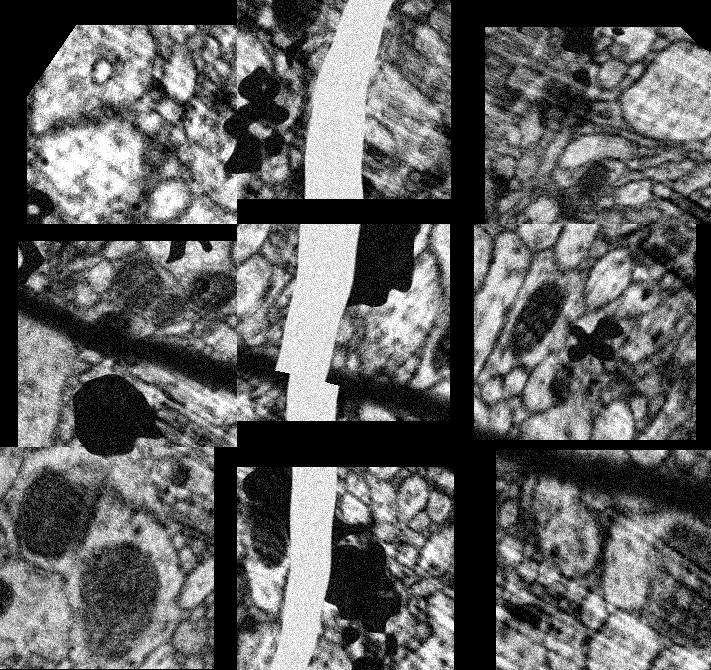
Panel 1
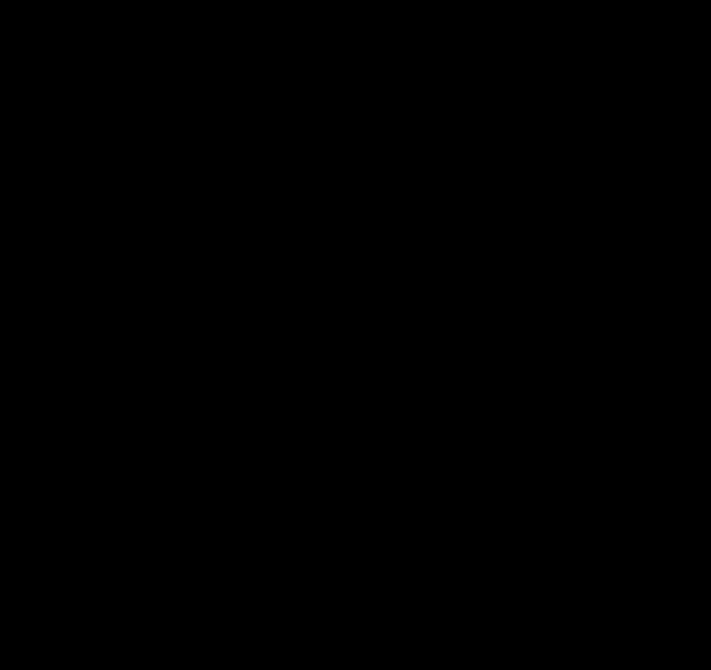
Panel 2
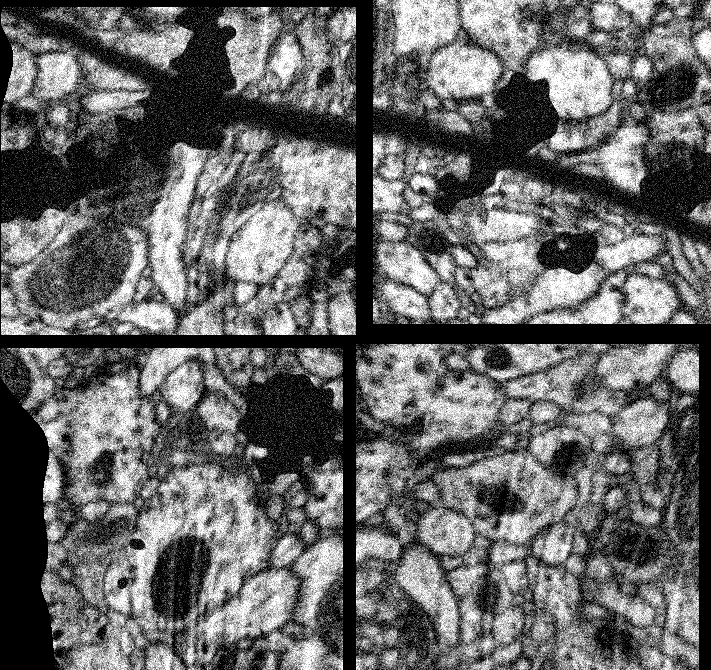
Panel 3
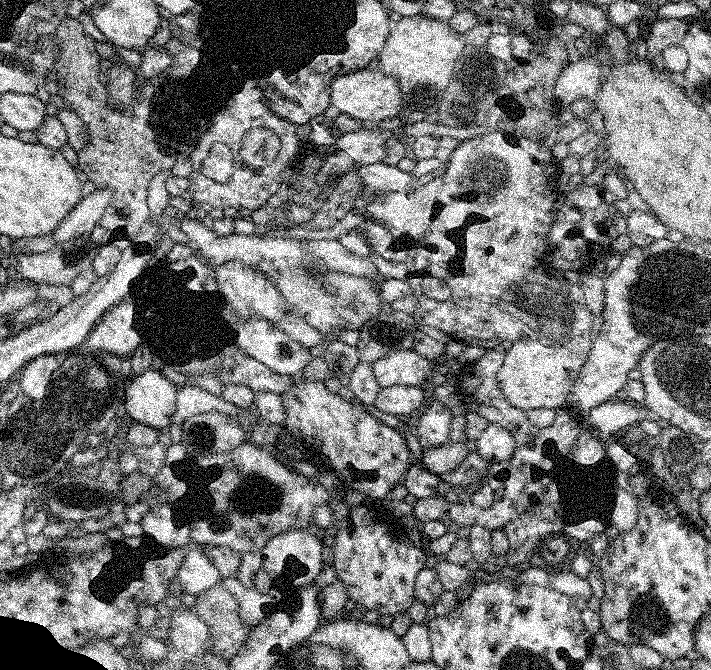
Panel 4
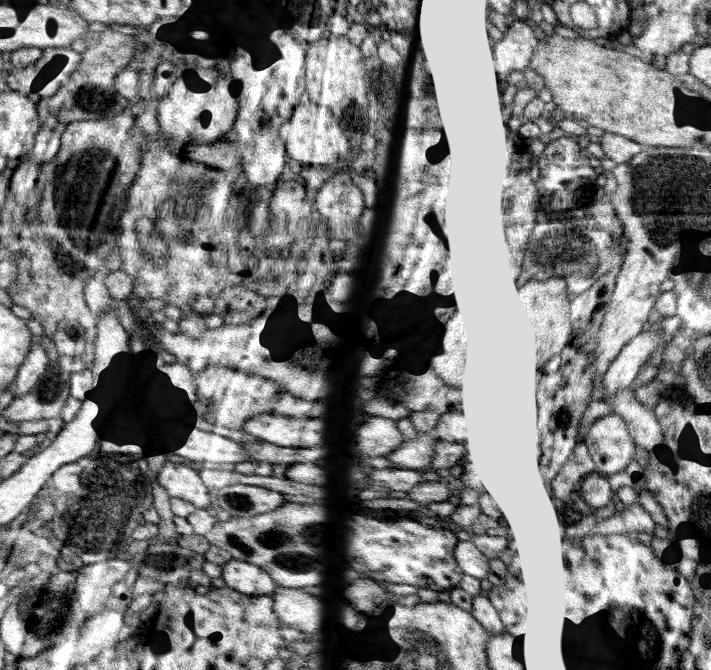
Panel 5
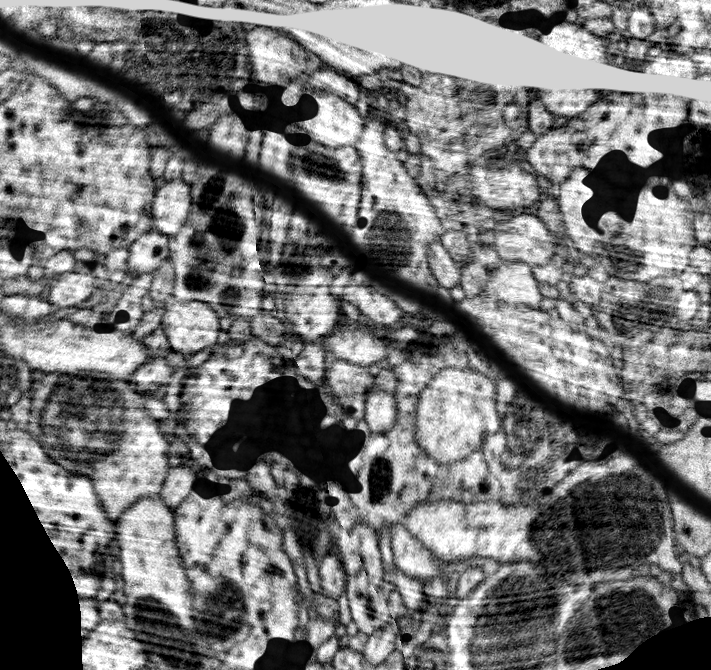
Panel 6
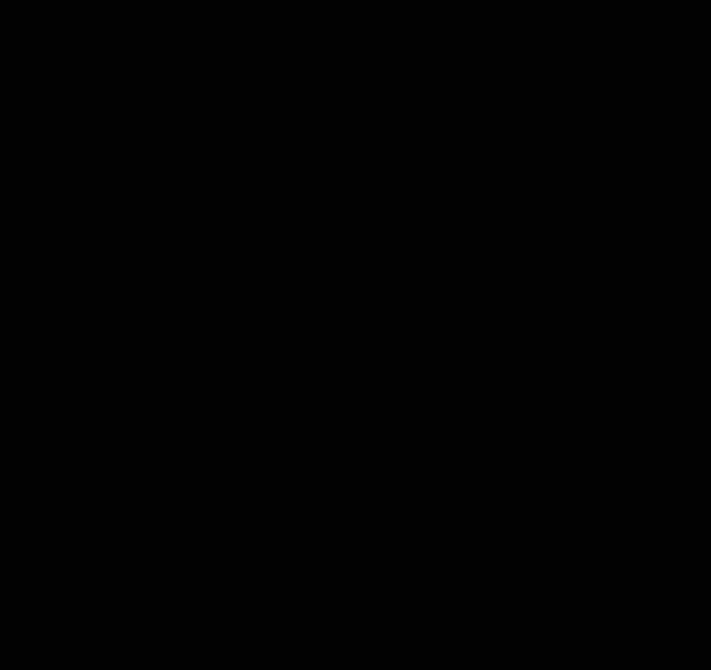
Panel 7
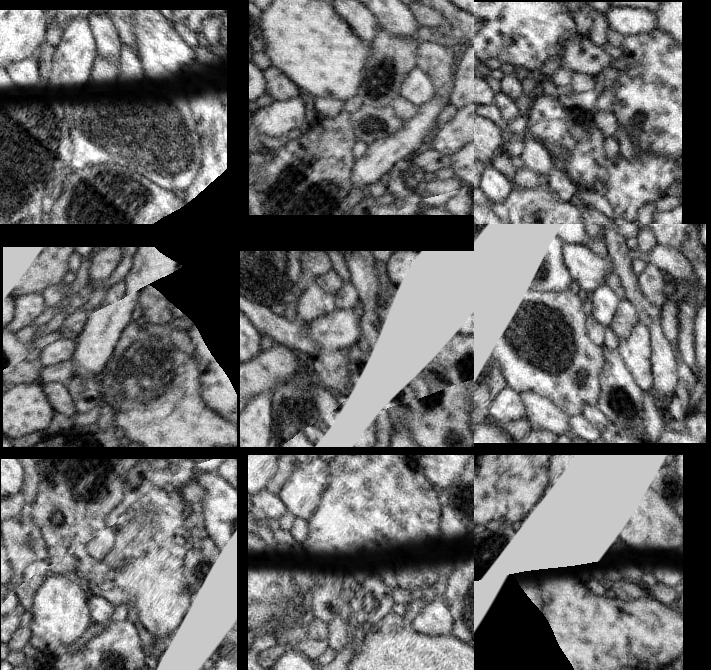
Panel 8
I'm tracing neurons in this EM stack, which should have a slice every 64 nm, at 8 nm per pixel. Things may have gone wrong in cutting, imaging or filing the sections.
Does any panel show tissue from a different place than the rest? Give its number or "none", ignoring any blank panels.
none

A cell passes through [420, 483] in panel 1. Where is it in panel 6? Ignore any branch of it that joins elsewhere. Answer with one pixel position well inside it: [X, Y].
[345, 378]

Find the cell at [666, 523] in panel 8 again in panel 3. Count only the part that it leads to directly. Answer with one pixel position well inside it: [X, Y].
[461, 71]

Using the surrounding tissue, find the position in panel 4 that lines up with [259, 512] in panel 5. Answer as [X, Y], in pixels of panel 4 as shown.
[219, 451]

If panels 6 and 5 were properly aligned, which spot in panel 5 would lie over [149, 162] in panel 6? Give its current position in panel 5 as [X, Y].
[202, 588]

